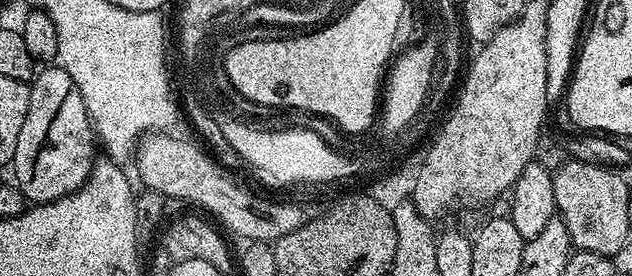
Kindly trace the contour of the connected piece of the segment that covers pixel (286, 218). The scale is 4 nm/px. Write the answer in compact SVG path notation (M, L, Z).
M148 134L136 147L133 164L139 167L144 189L160 192L172 201L188 200L189 203L204 208L199 210L218 221L228 233L231 231L244 236L244 241L247 242L274 242L299 228L300 215L295 208L280 207L278 201L263 194L254 196L255 192L250 187L242 188L235 181L238 179L228 174L223 165L208 155L198 143L190 144L187 140L167 135L171 134Z

